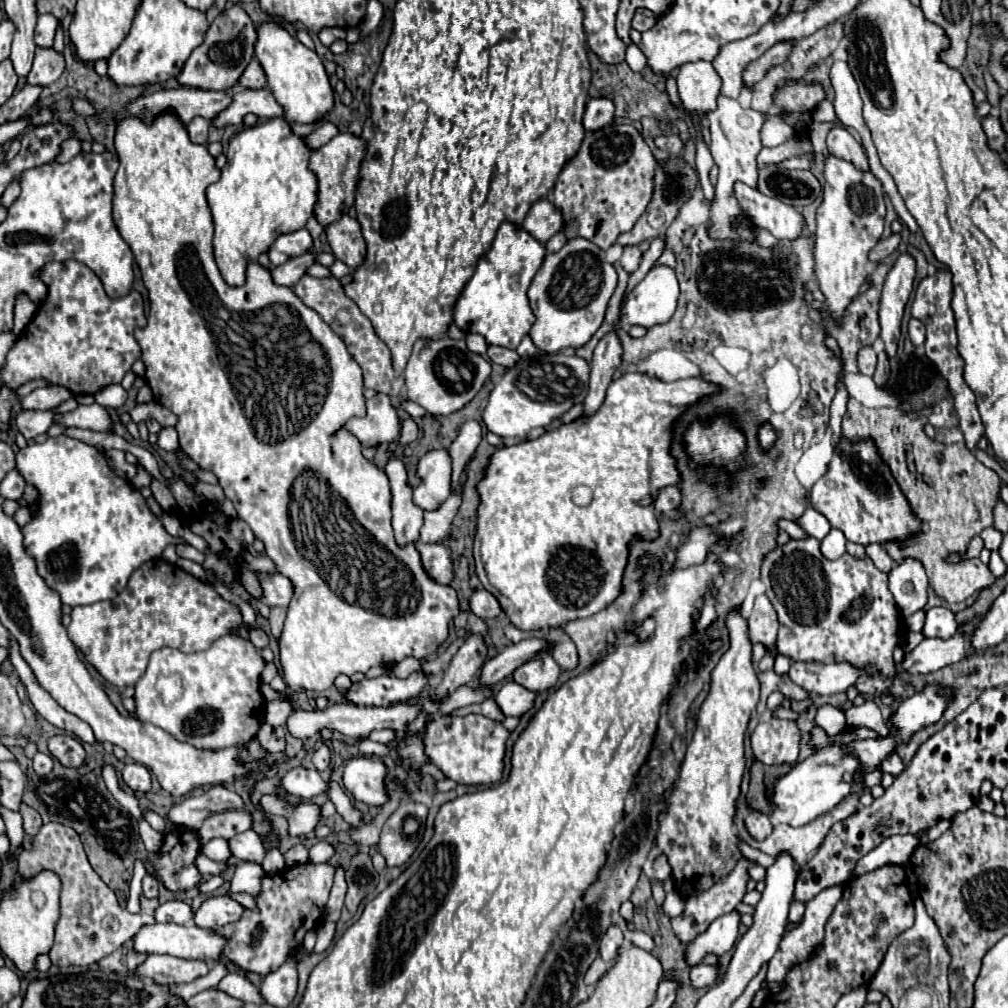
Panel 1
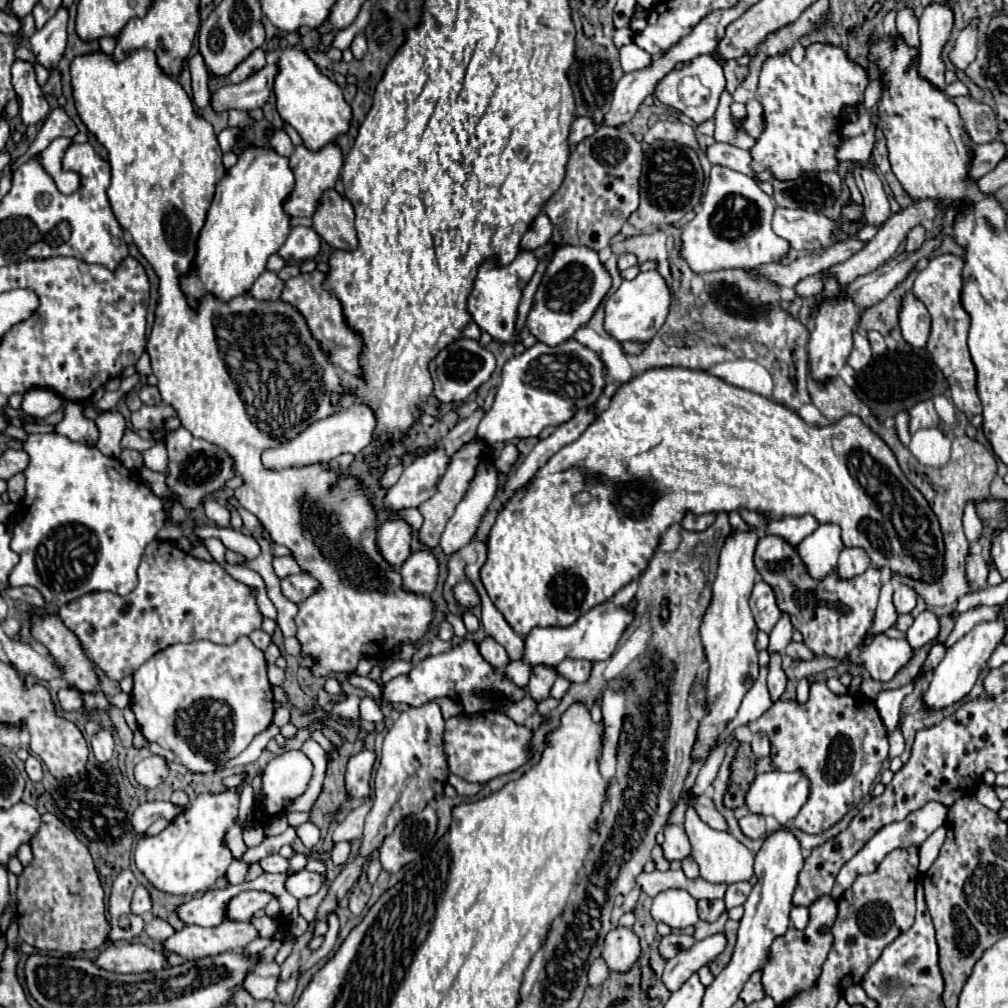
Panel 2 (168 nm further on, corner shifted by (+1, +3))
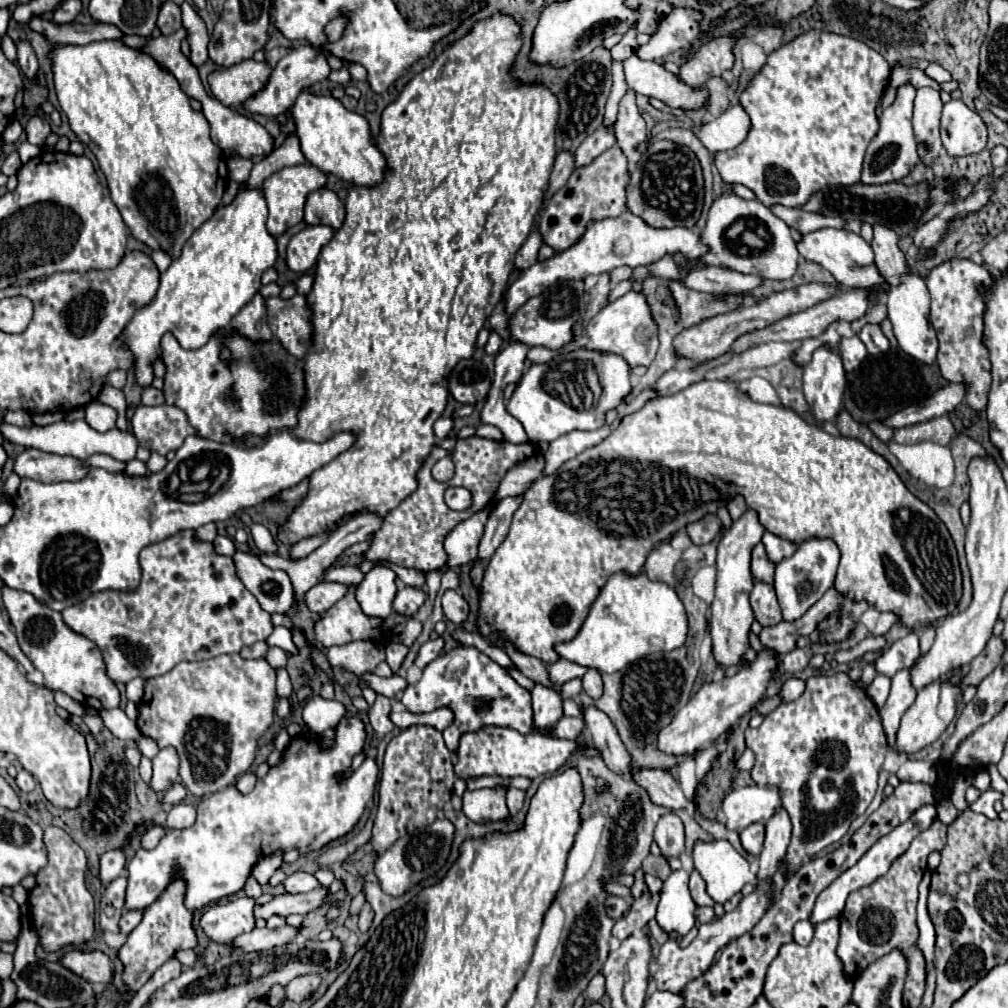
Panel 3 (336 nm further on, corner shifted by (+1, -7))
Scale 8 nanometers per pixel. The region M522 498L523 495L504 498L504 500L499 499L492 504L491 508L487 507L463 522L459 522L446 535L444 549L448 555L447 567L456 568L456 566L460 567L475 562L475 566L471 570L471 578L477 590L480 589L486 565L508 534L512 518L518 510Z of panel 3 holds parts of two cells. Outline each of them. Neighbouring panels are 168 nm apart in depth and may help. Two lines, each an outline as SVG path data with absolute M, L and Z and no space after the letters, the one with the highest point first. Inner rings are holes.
M523 495L504 498L504 500L499 499L490 508L484 535L479 545L477 561L471 570L471 578L477 590L480 589L486 565L508 534L512 518L518 510L522 498Z
M490 507L477 512L463 522L459 522L446 535L444 549L448 555L448 568L456 568L456 566L460 567L477 561L479 545L484 535L489 513Z

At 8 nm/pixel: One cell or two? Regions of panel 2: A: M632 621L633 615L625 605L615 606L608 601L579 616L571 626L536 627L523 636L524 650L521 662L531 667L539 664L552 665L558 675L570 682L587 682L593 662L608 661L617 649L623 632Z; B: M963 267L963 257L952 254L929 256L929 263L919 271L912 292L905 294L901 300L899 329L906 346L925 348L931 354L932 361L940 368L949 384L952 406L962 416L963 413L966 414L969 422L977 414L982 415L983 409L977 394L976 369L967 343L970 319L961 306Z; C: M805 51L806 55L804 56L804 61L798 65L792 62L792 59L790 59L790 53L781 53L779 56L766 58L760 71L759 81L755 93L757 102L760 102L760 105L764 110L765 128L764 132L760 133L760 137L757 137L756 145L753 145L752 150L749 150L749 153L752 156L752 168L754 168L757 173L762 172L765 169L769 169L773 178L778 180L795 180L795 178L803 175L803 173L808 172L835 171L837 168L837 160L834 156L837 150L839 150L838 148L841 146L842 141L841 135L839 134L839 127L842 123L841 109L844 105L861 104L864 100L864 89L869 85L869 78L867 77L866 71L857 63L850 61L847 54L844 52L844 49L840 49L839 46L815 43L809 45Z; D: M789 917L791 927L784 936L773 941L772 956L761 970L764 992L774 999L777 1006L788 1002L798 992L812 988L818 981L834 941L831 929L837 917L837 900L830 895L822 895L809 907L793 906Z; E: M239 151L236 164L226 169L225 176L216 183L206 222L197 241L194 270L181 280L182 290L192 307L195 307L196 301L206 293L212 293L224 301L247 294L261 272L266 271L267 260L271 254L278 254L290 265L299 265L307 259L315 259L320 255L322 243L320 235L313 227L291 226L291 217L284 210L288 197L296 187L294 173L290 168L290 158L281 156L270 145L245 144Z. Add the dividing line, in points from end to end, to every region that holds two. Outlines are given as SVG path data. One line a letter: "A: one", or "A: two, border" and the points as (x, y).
A: two, border (592, 662), (582, 658), (564, 657), (554, 666)
B: two, border (912, 292), (925, 307), (930, 317), (930, 328), (925, 347)
C: one
D: two, border (809, 907), (808, 921), (805, 926), (802, 929), (791, 927)
E: two, border (293, 227), (288, 232), (277, 253)

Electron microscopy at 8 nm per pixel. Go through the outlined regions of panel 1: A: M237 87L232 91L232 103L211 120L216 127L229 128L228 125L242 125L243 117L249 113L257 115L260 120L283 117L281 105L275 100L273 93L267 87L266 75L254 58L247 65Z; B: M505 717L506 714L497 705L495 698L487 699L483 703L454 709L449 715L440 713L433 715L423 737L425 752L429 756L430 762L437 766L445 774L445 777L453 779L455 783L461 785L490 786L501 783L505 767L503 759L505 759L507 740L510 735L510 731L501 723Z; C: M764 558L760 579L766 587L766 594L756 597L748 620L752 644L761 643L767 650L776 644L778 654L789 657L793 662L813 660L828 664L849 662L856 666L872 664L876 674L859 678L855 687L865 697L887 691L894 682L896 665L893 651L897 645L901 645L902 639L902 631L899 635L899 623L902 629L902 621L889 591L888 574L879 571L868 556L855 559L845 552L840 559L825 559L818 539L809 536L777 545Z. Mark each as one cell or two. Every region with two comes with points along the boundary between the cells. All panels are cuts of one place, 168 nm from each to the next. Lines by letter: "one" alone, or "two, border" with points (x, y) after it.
A: two, border (266, 87), (258, 89), (238, 88)
B: two, border (450, 714), (478, 713), (500, 722)
C: two, border (766, 594), (776, 612), (778, 620), (779, 626), (775, 640), (776, 643)

